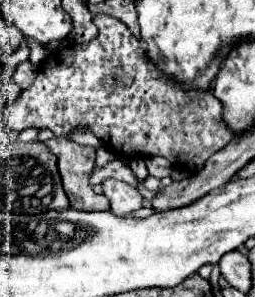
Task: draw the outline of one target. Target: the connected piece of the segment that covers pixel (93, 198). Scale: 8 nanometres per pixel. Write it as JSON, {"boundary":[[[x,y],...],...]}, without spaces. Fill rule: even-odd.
{"boundary":[[[69,135],[53,137],[45,145],[59,159],[59,173],[63,179],[63,189],[77,211],[107,211],[109,199],[93,191],[89,177],[95,171],[95,147],[79,145],[69,139]]]}

